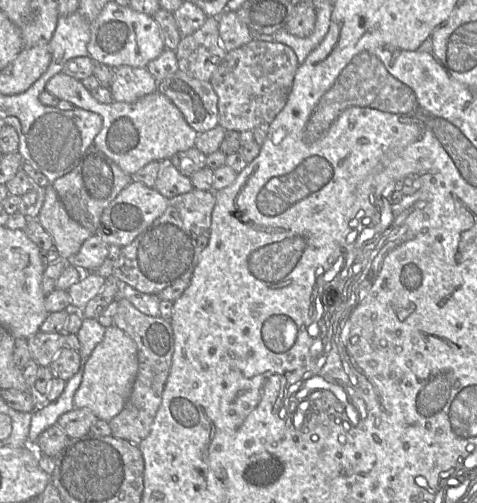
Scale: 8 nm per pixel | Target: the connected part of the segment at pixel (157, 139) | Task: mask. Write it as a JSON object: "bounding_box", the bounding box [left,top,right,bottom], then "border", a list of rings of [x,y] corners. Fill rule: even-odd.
{"bounding_box":[45,73,198,175],"border":[[[58,73],[46,83],[45,91],[78,108],[99,114],[103,123],[93,144],[129,175],[152,161],[170,160],[178,152],[195,146],[198,133],[186,122],[170,99],[158,90],[132,103],[113,101],[103,104],[92,97],[80,80]]]}

